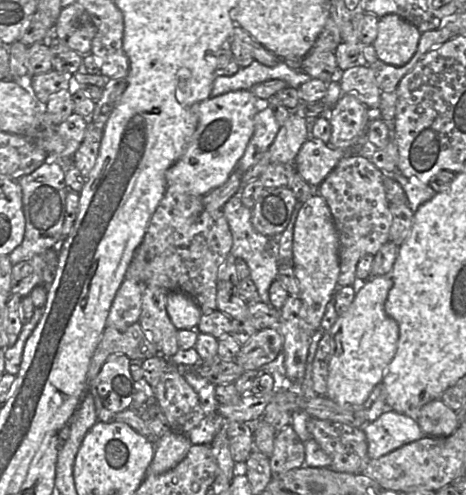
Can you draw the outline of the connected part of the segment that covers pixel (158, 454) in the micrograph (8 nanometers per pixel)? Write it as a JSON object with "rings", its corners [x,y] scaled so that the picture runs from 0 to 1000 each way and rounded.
{"rings":[[[371,869],[358,873],[337,887],[337,903],[313,962],[348,958],[373,945],[399,923],[410,901],[399,877]]]}

